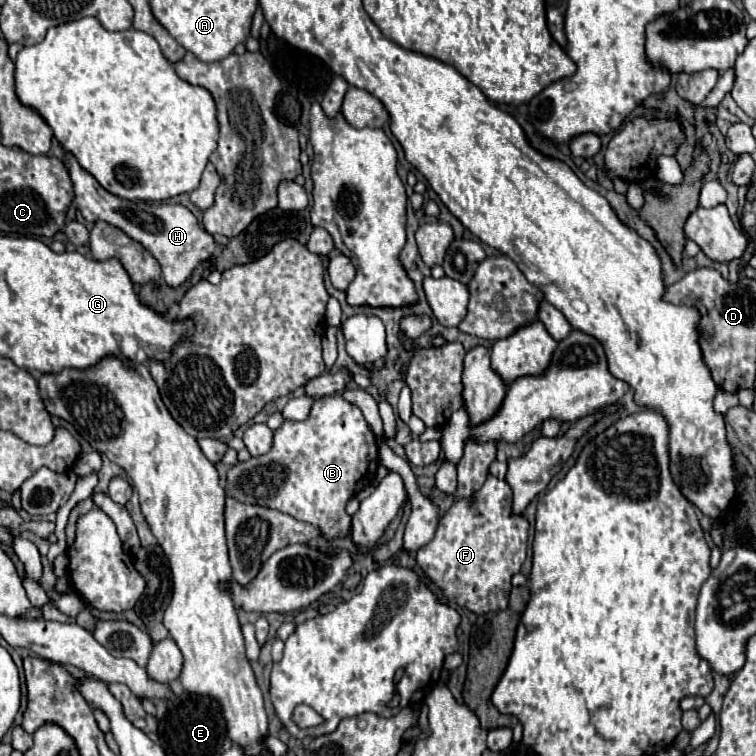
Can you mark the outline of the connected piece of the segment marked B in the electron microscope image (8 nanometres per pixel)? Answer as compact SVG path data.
M328 395L328 397L320 397L320 399L314 401L314 407L312 407L310 417L308 417L306 421L284 421L282 427L274 431L274 445L272 445L272 449L270 449L266 455L252 457L252 459L248 459L248 461L238 463L236 467L232 467L232 469L228 471L228 487L226 487L226 493L228 493L230 497L242 501L242 503L264 505L264 507L270 507L270 509L288 513L288 515L292 515L292 517L298 519L298 521L306 521L306 523L318 527L318 529L322 531L322 537L324 537L326 541L332 541L332 539L336 539L336 537L346 539L346 537L350 537L350 517L348 517L348 513L346 513L344 507L346 507L348 499L352 499L358 491L362 491L364 487L372 485L374 475L376 475L376 469L378 469L378 447L376 447L376 437L374 437L372 429L368 427L368 423L366 423L362 411L360 411L358 407L350 405L348 401L344 401L342 395Z

